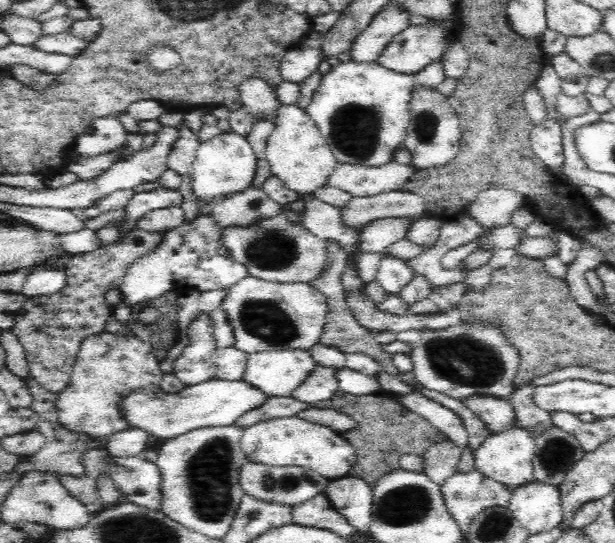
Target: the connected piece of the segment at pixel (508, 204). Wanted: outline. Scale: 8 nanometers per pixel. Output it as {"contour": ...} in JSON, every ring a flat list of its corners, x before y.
{"contour":[[503,188,481,191,465,208,465,215,477,222,485,231,511,224,513,212,524,206,523,198,516,192]]}

